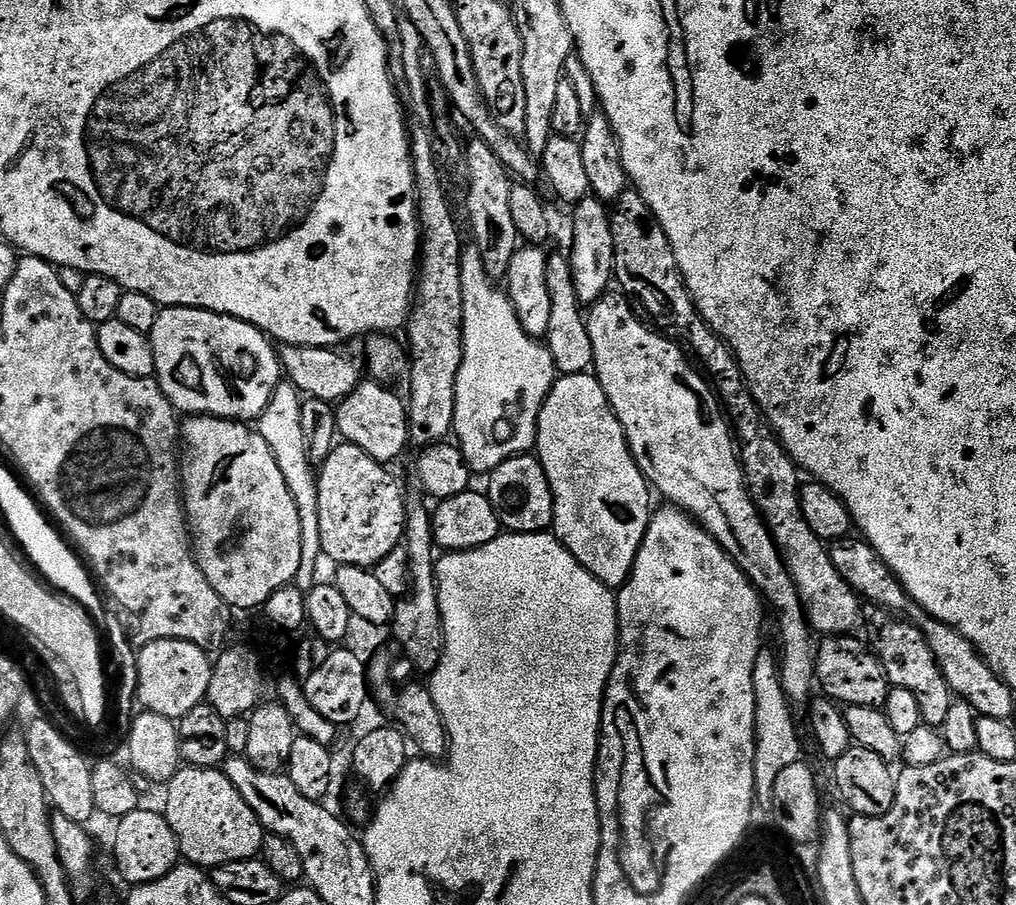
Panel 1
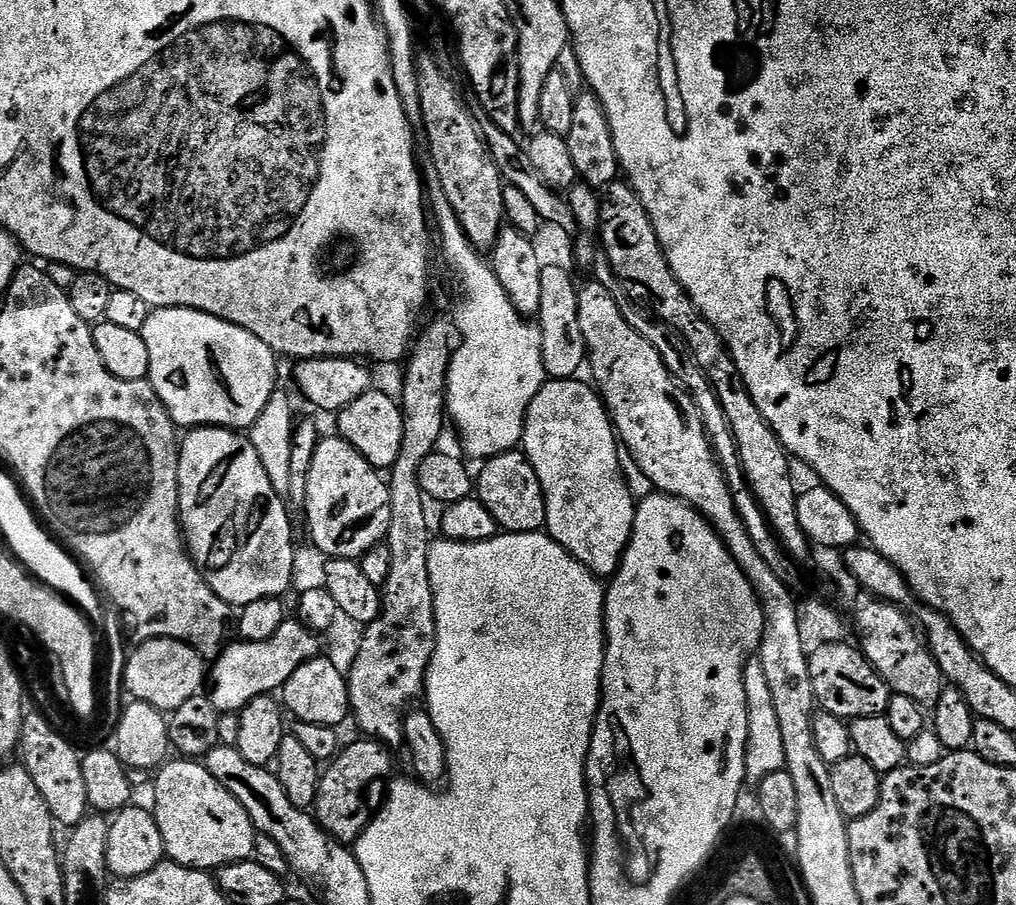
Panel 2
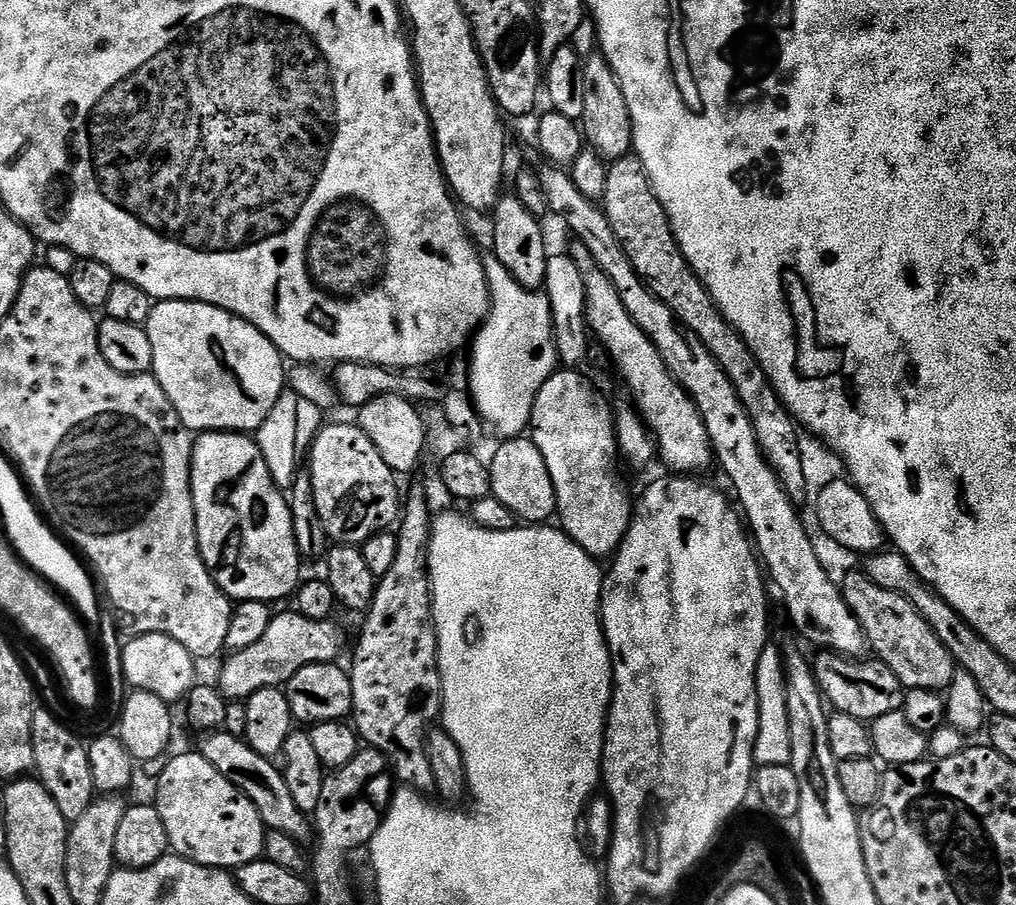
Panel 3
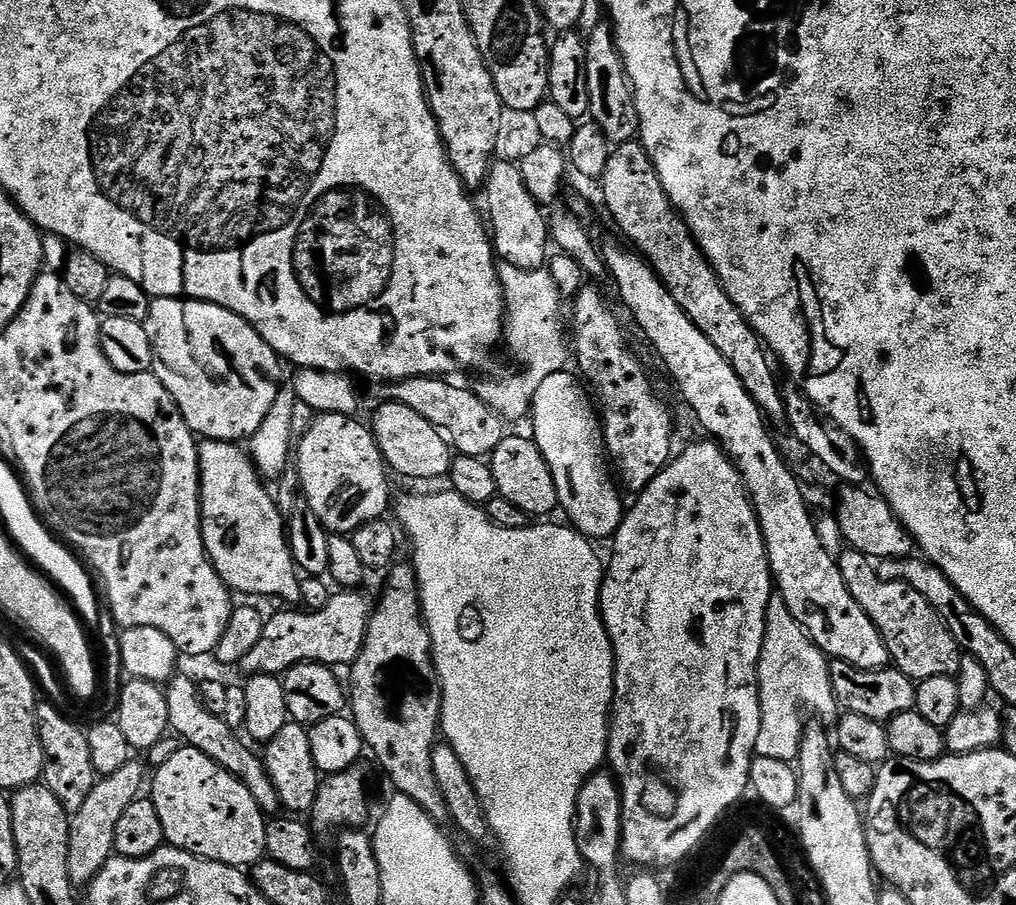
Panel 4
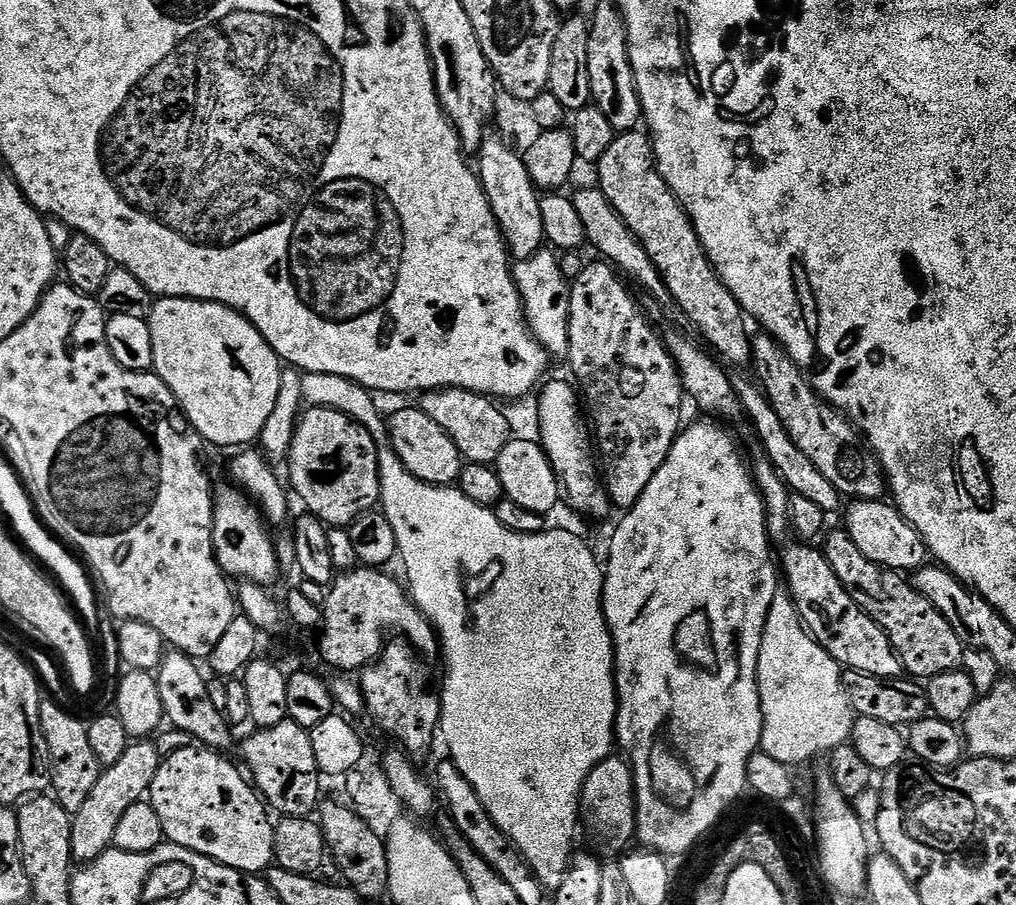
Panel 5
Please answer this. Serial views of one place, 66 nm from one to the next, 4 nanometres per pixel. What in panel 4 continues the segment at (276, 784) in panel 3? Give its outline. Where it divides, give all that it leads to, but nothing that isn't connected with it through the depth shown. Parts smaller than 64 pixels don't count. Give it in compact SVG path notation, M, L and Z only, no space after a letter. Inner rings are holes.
M177 674L168 681L164 697L167 710L170 711L171 731L189 747L206 754L212 761L218 762L228 773L242 781L265 815L277 815L282 805L263 759L257 753L255 755L238 738L239 733L232 729L223 717L216 716L207 710L200 698L200 684L192 681L188 676Z

